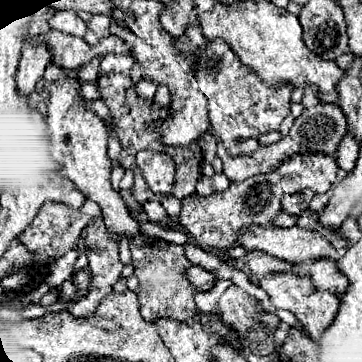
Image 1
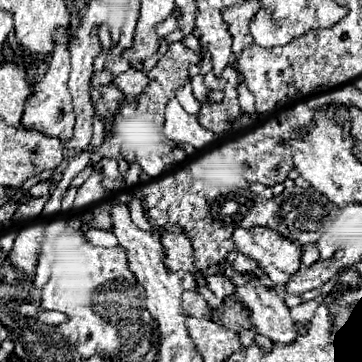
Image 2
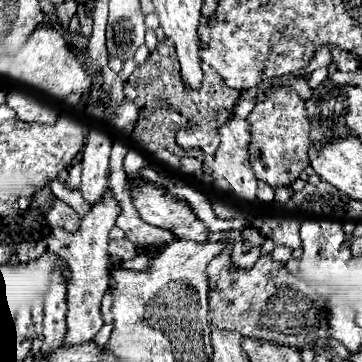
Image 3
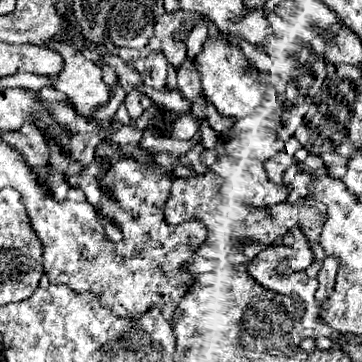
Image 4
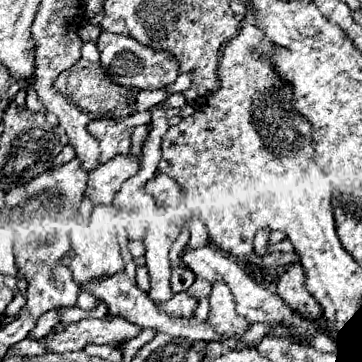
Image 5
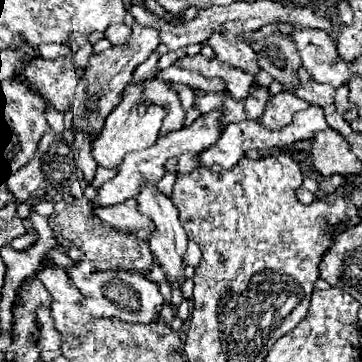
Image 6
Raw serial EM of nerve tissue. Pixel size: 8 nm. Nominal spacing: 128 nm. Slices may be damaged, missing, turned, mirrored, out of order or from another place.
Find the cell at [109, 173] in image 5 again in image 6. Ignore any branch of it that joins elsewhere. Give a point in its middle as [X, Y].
[167, 244]

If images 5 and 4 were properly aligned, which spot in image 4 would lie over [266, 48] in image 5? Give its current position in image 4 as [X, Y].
[154, 361]

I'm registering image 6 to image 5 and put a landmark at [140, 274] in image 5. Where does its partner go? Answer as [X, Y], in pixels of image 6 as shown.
[205, 100]

